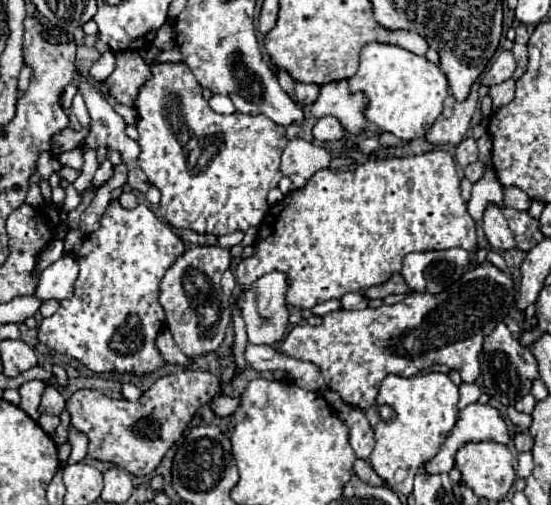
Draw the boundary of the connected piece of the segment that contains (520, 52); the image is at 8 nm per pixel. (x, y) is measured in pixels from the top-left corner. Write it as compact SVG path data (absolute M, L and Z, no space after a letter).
M514 43L514 49L512 49L512 53L514 53L514 57L516 57L516 71L514 71L514 81L518 81L524 73L526 73L526 69L528 69L528 51L526 51L526 47L524 45L518 45L518 43Z

